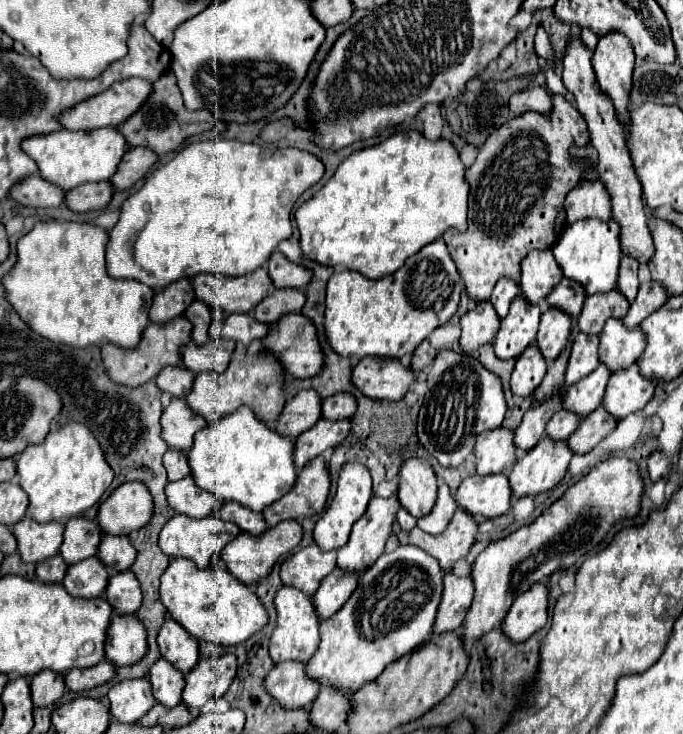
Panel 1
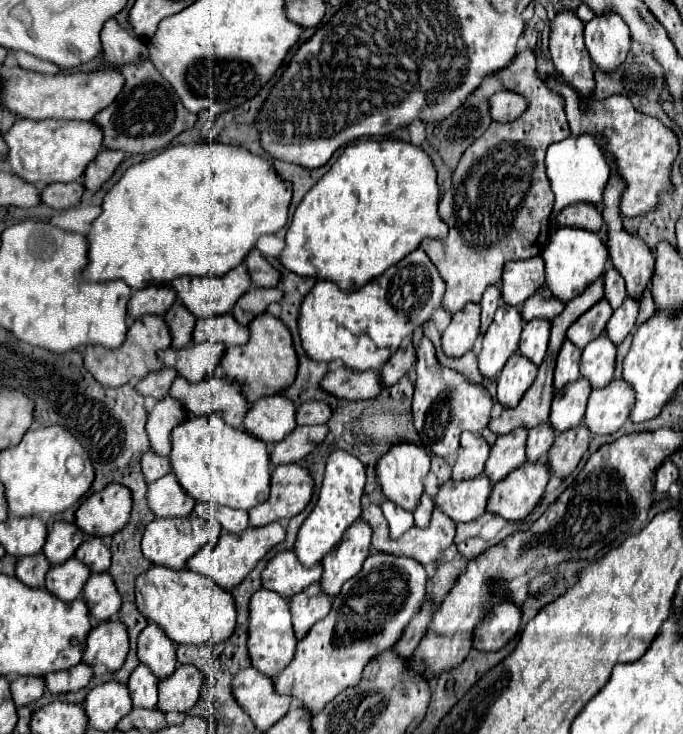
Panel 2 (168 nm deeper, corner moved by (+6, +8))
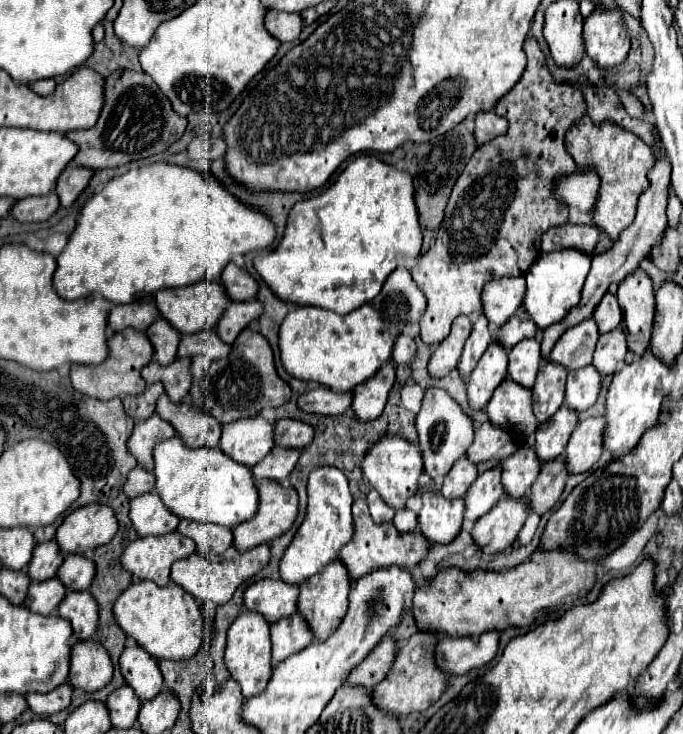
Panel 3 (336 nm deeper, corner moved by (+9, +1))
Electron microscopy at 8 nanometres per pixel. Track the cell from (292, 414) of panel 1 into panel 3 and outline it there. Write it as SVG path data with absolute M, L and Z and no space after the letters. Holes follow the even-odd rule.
M241 418L223 426L219 450L239 464L255 466L273 448L273 424L257 418Z

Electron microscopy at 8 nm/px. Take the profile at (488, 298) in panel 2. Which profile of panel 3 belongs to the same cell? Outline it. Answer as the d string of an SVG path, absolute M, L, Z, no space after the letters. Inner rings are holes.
M479 316L477 322L473 324L473 332L471 332L471 336L469 336L467 342L465 342L463 356L461 356L459 364L457 364L457 370L459 370L459 374L461 374L463 380L469 378L469 374L471 374L473 368L475 368L475 364L479 362L479 358L483 356L483 352L485 352L487 346L491 344L491 332L489 332L487 326L489 326L489 324L487 324L485 318L481 318L481 316Z

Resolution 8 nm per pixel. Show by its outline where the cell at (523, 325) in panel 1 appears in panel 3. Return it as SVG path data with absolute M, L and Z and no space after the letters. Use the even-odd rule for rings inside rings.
M493 342L485 350L485 354L481 356L481 360L477 362L475 370L467 380L467 398L471 410L483 410L489 404L495 388L505 378L505 366L507 350L501 344Z

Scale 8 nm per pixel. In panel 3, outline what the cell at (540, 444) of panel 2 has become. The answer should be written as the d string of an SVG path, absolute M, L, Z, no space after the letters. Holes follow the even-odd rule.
M521 446L501 464L503 492L509 498L523 498L535 482L539 470L541 466L537 466L537 458L533 458L533 448Z

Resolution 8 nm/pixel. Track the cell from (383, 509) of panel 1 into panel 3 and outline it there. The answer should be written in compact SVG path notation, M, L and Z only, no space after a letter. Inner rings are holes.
M333 562L329 566L325 566L325 570L321 570L319 574L313 574L309 578L305 578L299 584L299 598L297 598L297 612L305 618L305 622L309 624L309 630L313 632L313 638L319 642L325 642L325 638L329 638L333 634L333 630L339 628L345 612L347 612L347 594L349 594L349 578L345 574L345 566L341 566L341 562Z

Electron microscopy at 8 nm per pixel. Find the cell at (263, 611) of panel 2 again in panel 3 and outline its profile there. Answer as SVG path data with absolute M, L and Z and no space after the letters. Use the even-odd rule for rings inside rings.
M247 610L237 616L237 620L227 630L227 646L225 646L225 668L231 678L241 686L245 698L261 694L271 678L271 642L269 642L269 624L265 618L257 618L257 614L249 614Z

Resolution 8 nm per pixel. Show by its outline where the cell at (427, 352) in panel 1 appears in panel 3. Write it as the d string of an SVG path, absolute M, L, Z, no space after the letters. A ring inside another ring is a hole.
M387 362L369 382L363 382L361 386L355 386L351 390L353 400L351 400L351 412L355 414L357 420L369 422L381 416L387 396L393 388L395 382L395 364Z

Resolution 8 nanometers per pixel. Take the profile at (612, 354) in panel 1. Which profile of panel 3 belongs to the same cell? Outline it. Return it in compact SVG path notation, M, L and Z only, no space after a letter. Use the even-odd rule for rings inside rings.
M587 366L585 370L575 370L567 374L567 390L565 390L565 406L575 412L585 412L591 408L601 390L601 376Z

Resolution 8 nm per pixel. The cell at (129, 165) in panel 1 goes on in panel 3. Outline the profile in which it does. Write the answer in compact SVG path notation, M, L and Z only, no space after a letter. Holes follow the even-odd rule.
M71 164L61 172L55 184L55 194L59 196L61 206L69 206L79 196L79 192L87 186L91 174L93 174L91 170L83 170L83 166L71 166Z

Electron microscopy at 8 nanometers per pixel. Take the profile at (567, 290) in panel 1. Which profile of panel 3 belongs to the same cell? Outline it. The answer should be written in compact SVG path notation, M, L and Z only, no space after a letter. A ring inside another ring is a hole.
M515 314L513 318L509 318L509 322L505 322L505 326L501 326L493 334L493 340L499 342L503 348L513 348L517 342L537 336L537 332L539 330L533 330L533 322L529 322L529 318L521 320L521 316Z

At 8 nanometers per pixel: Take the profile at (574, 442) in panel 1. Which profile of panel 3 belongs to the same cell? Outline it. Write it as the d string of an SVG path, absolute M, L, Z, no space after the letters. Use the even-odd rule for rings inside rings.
M557 460L557 462L549 462L549 466L541 466L541 472L537 476L537 480L533 482L527 502L531 512L543 516L545 512L549 512L555 502L559 500L563 486L567 482L567 470L565 470L565 462Z

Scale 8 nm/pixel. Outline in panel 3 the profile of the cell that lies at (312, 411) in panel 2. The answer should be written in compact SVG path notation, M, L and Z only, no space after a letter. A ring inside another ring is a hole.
M289 418L277 420L277 422L275 422L273 440L275 440L277 446L303 450L303 448L309 446L311 440L313 440L313 428L311 428L309 424L299 422L299 420L289 420Z

